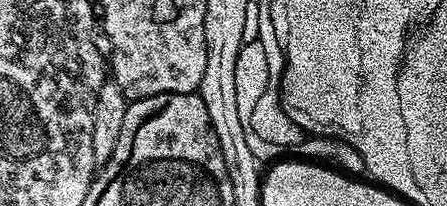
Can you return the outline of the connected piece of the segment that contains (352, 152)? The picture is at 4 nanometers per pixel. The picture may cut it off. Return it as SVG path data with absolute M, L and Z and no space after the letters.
M270 19L263 20L261 27L257 27L257 31L245 30L243 33L243 64L239 65L239 69L236 70L236 76L239 77L239 93L237 94L235 119L243 129L245 143L251 149L254 157L261 161L264 159L273 161L278 157L312 157L317 161L328 161L330 164L344 169L350 176L364 176L366 170L363 165L363 157L359 157L359 149L355 149L355 145L349 143L349 135L319 129L315 129L308 135L303 129L303 124L297 123L297 119L293 119L293 115L289 115L289 107L285 107L285 67L289 67L289 59L285 59L285 47L279 48L280 35L279 29L275 29L275 24Z

